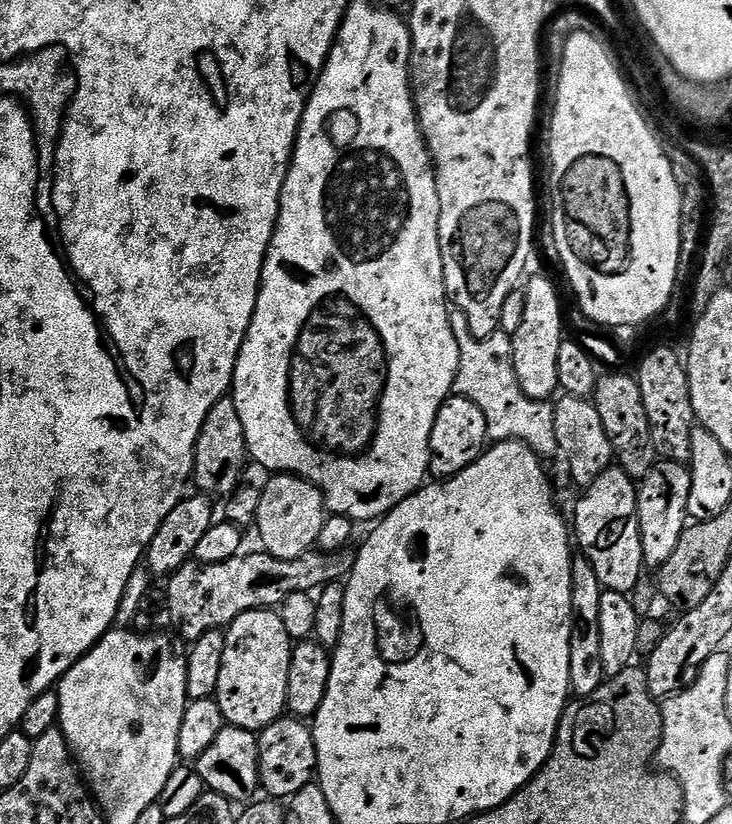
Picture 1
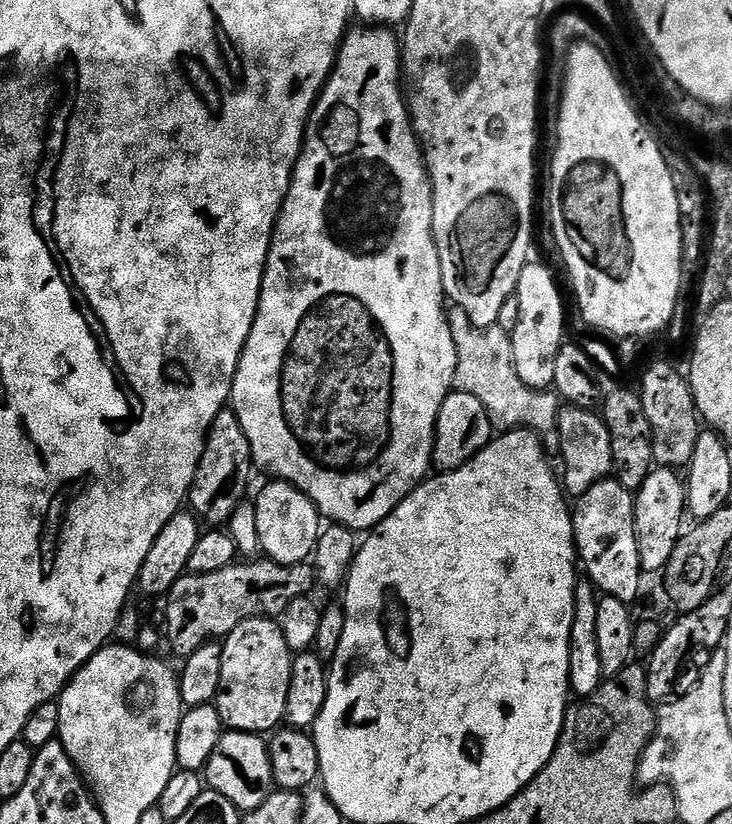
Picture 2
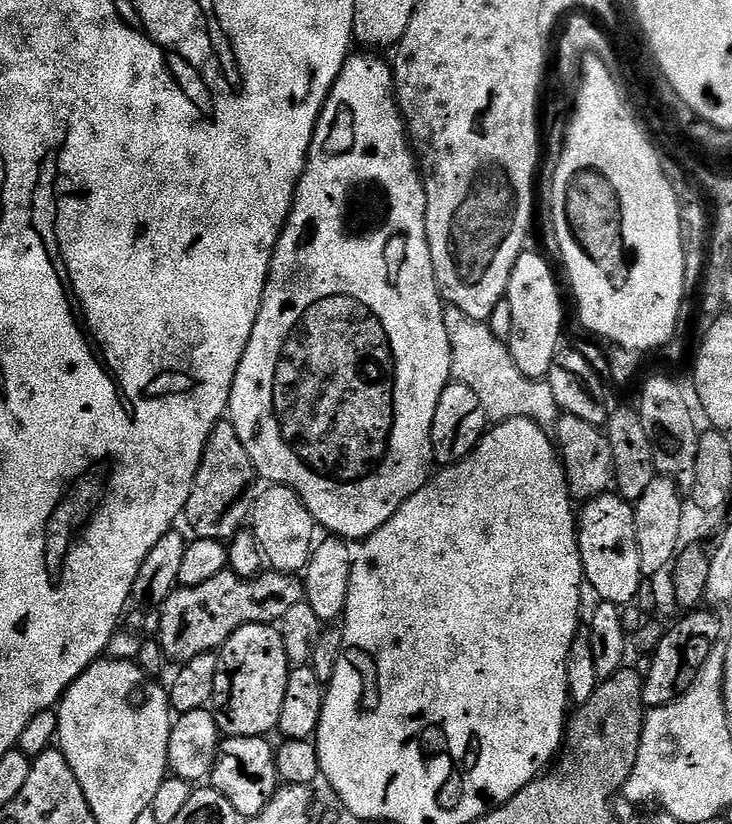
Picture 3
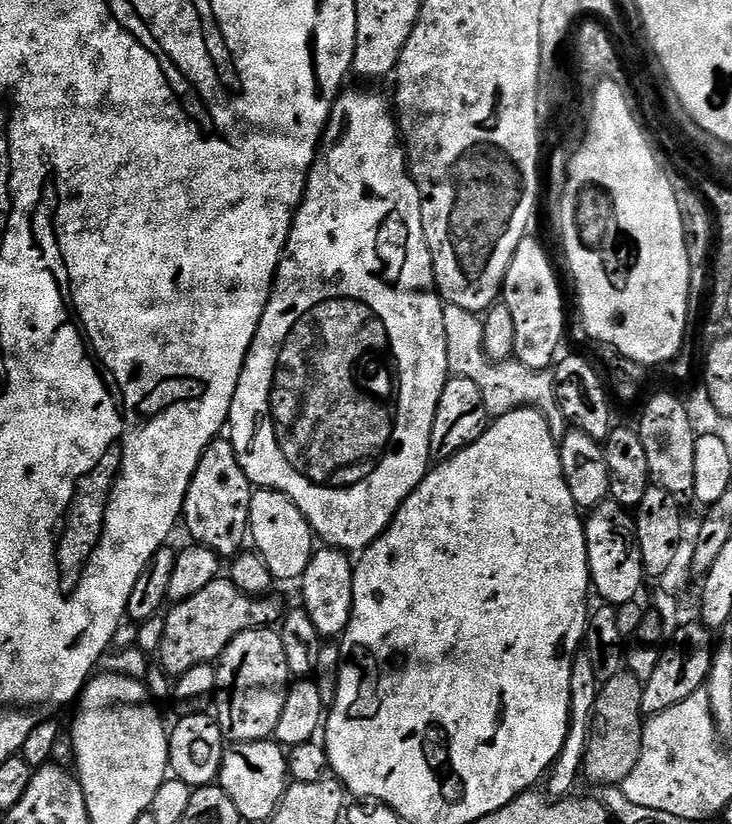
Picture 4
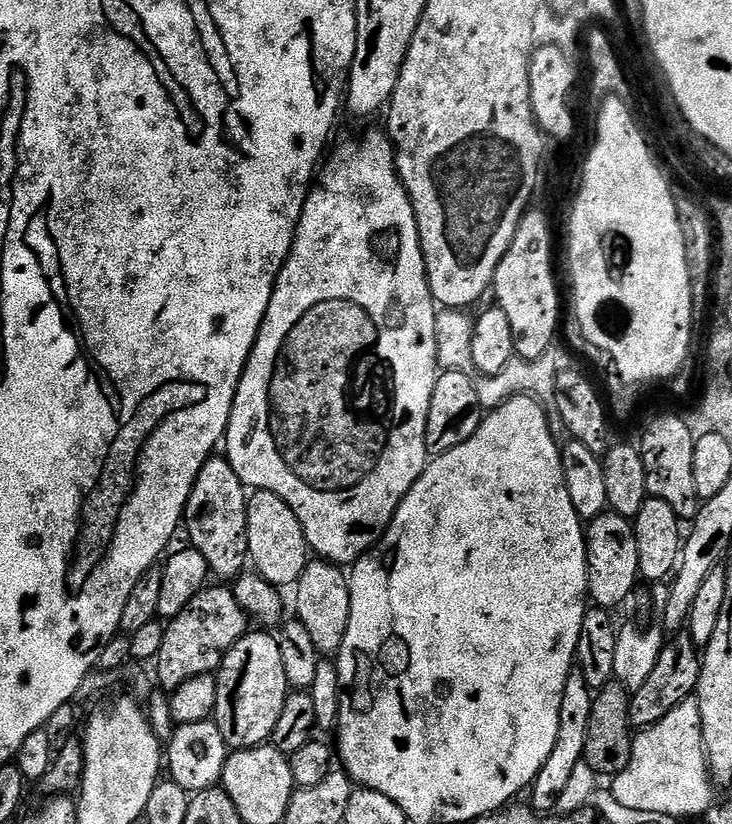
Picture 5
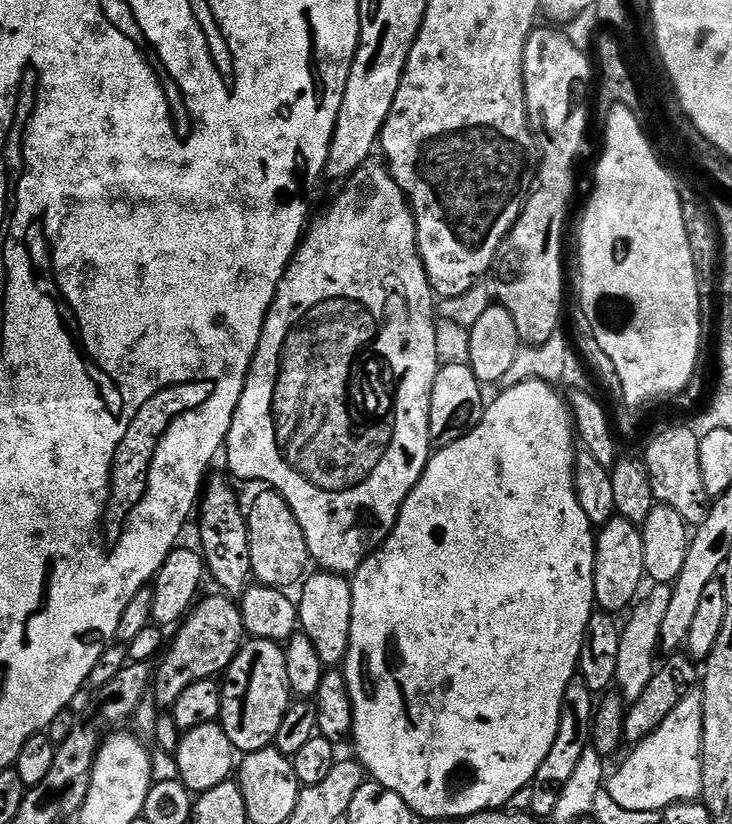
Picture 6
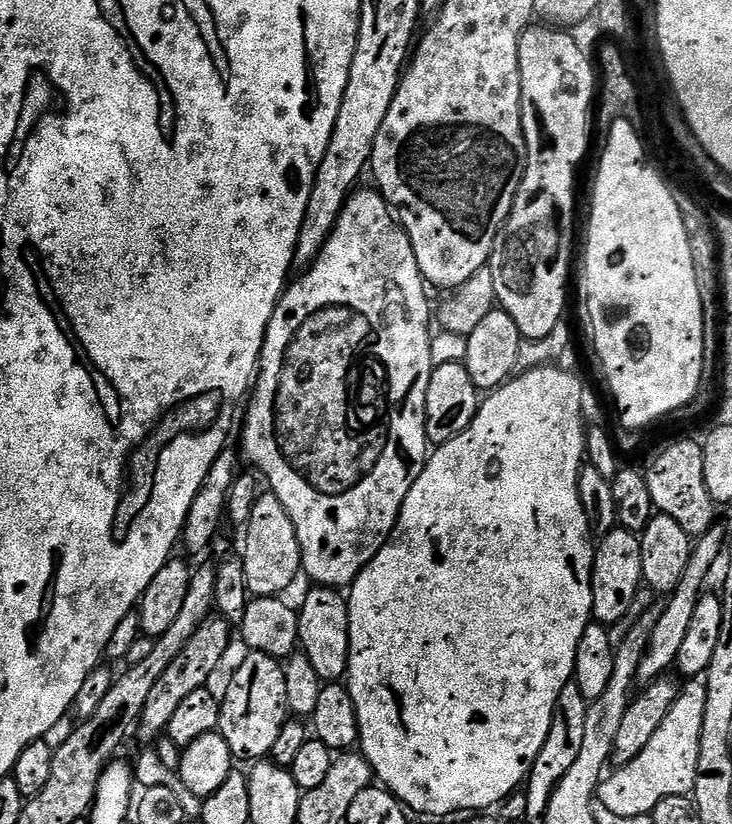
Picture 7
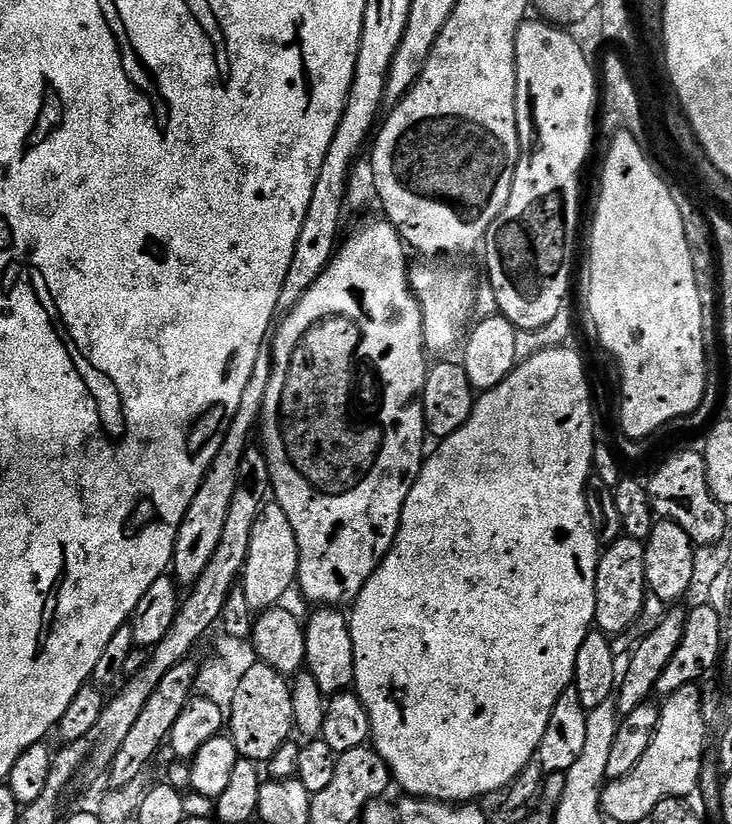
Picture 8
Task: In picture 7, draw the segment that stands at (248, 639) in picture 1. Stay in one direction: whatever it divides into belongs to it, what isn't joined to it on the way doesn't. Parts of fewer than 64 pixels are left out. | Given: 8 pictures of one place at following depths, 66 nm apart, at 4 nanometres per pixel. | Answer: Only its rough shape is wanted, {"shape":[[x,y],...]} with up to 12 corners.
{"shape":[[249,651],[220,702],[237,761],[271,757],[290,719],[281,661]]}

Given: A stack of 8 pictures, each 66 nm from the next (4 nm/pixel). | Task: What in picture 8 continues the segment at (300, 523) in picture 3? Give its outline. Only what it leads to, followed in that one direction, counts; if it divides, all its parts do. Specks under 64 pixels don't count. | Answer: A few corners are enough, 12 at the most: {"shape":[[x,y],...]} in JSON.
{"shape":[[264,505],[242,573],[246,602],[277,607],[297,574],[286,510]]}

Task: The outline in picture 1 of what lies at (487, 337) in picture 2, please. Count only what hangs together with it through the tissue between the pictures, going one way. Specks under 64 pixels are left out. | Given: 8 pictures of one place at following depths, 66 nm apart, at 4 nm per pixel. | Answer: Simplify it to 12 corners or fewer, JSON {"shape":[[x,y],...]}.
{"shape":[[448,317],[460,351],[454,392],[482,410],[489,441],[557,455],[554,407],[514,374],[511,335],[480,340]]}

